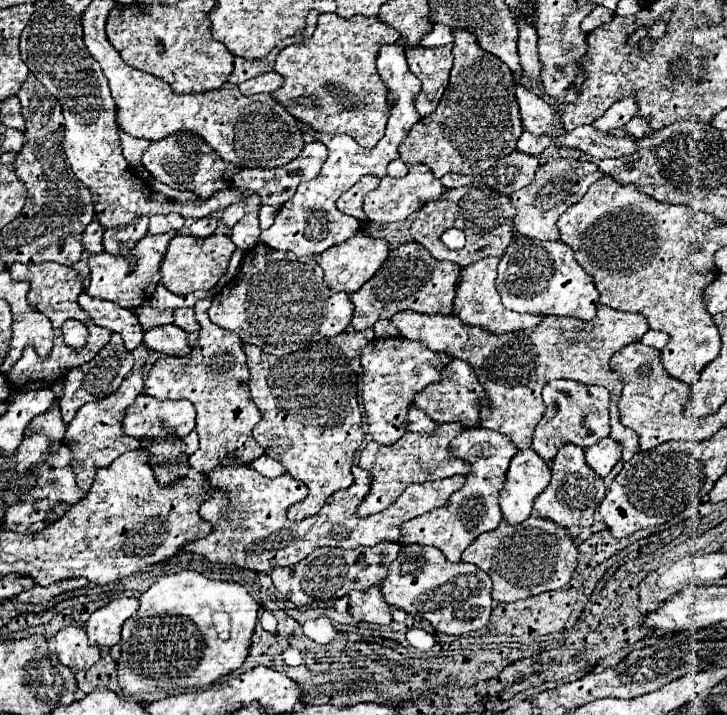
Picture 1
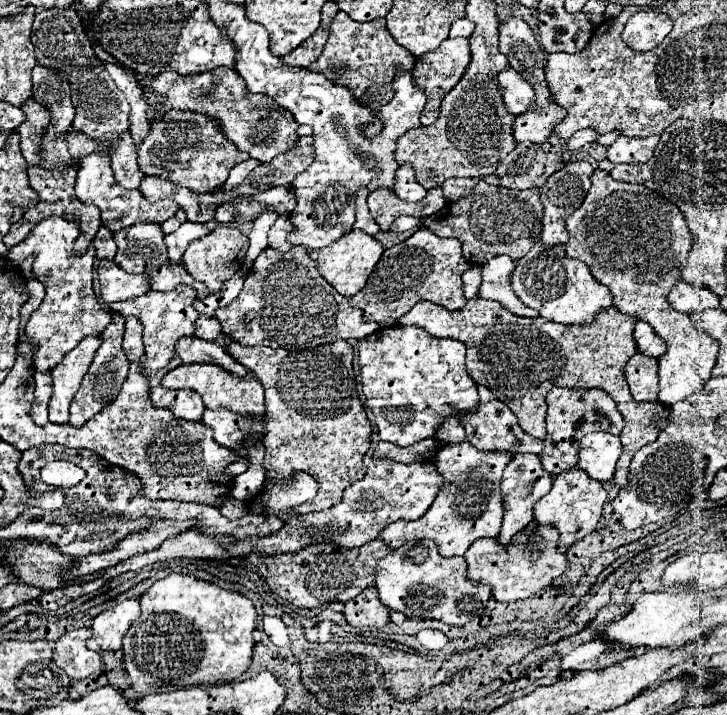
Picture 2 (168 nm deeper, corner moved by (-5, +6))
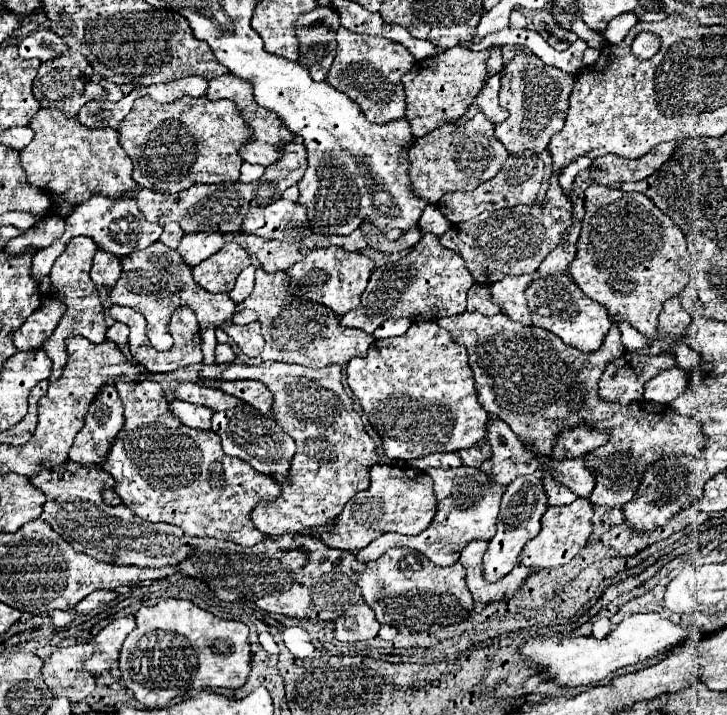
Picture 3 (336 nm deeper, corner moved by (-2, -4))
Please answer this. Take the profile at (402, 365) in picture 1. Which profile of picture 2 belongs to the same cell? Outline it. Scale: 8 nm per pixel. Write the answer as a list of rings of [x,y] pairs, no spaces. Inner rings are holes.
[[[388,326],[380,328],[372,336],[358,340],[358,362],[362,392],[368,398],[366,404],[374,414],[380,440],[396,446],[410,446],[424,438],[434,438],[438,428],[450,416],[474,412],[478,406],[476,382],[466,372],[466,344],[452,338],[436,338],[420,326]]]

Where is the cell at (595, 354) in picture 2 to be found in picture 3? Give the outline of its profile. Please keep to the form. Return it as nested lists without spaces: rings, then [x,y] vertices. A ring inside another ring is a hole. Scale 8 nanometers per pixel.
[[[463,312],[459,316],[441,318],[437,324],[467,348],[481,406],[489,414],[505,420],[519,440],[533,442],[539,454],[547,456],[561,428],[577,426],[579,418],[611,436],[605,446],[591,452],[587,462],[597,474],[597,484],[589,496],[593,504],[609,508],[623,506],[633,498],[647,464],[669,454],[701,454],[705,448],[701,424],[689,416],[677,416],[669,406],[645,400],[621,406],[599,398],[597,380],[605,372],[607,360],[619,358],[626,352],[617,324],[611,326],[605,342],[595,352],[577,350],[561,342],[555,334],[537,326],[523,326],[509,320],[505,314],[483,316]]]

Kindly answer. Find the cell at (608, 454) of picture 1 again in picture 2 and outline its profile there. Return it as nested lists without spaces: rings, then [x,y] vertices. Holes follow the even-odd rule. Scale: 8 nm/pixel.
[[[592,432],[578,444],[578,468],[584,470],[592,480],[608,482],[614,476],[620,454],[622,446],[618,436]]]

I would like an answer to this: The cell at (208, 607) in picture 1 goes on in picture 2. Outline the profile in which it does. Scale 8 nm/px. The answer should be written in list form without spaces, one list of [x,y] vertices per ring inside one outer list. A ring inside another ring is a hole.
[[[170,574],[164,580],[154,582],[140,598],[140,618],[132,622],[128,634],[124,636],[122,652],[132,688],[140,694],[152,694],[182,686],[208,686],[238,680],[252,664],[252,632],[256,630],[256,620],[256,608],[248,598],[222,590],[216,584],[184,574]]]

